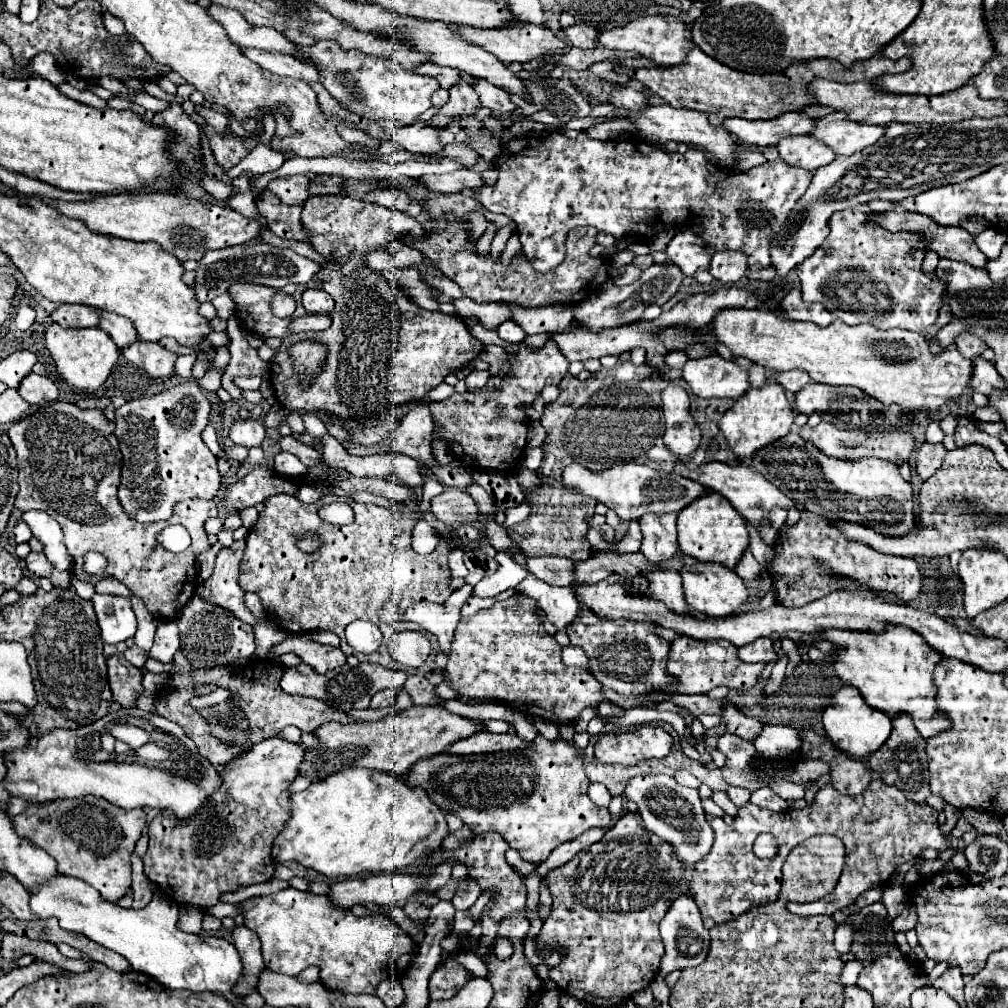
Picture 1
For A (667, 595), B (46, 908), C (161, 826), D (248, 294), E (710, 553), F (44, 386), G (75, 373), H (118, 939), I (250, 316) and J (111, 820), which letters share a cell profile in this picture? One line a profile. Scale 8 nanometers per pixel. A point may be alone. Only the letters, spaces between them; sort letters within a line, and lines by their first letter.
A
B H
C
D I
E
F
G
J

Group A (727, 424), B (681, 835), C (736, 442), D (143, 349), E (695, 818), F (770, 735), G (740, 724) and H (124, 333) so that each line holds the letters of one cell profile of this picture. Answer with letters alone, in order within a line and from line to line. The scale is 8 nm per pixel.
A C
B E
D
F
G
H

